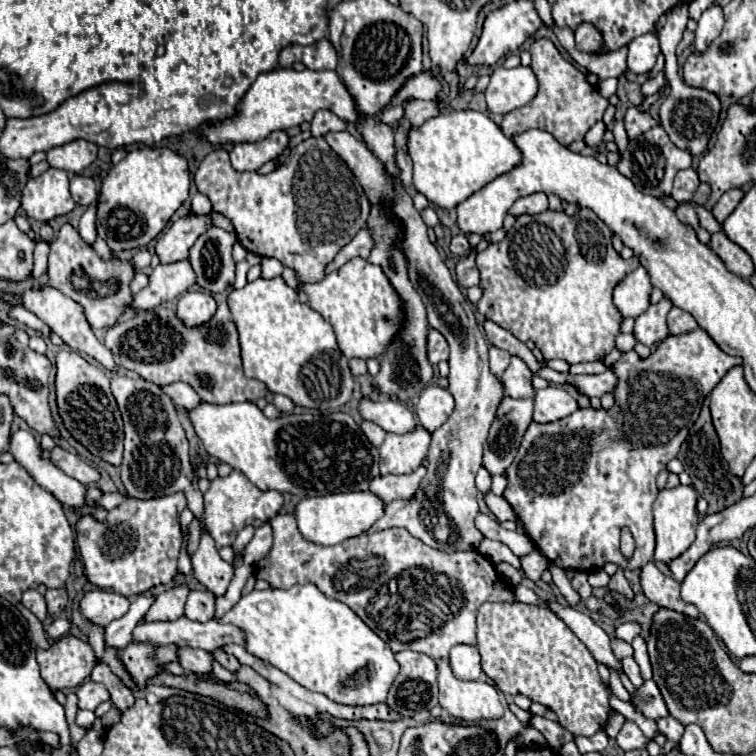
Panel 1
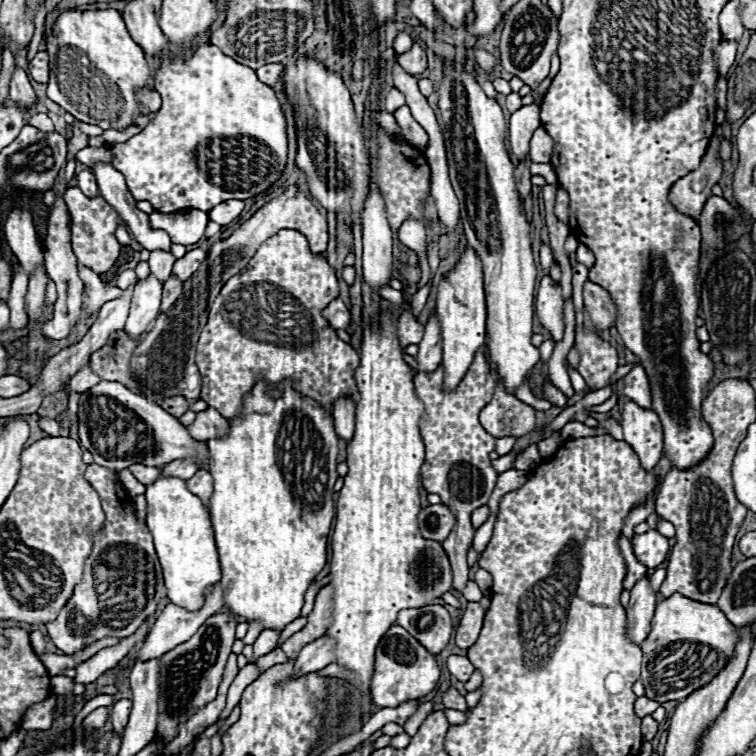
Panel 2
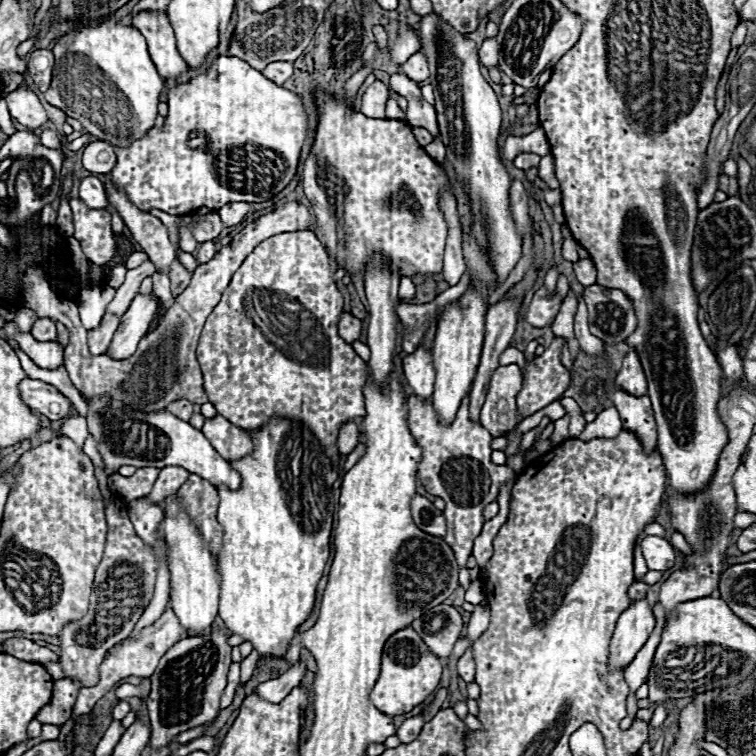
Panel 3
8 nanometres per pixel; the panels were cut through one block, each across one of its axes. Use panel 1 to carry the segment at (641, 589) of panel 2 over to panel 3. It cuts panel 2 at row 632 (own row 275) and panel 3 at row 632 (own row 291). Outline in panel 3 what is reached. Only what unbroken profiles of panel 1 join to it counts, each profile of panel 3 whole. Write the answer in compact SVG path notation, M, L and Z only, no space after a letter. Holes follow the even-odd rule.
M646 598L632 600L628 610L618 618L612 642L610 642L610 666L624 668L632 662L636 652L644 646L654 630L652 608Z

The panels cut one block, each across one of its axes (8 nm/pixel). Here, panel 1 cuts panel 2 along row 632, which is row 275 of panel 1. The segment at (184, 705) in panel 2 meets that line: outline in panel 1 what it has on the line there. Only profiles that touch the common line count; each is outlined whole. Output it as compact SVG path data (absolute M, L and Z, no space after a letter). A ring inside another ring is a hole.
M210 226L204 234L198 236L194 246L190 248L188 262L194 268L196 284L210 292L218 294L228 290L234 284L234 260L232 260L232 246L236 236Z

